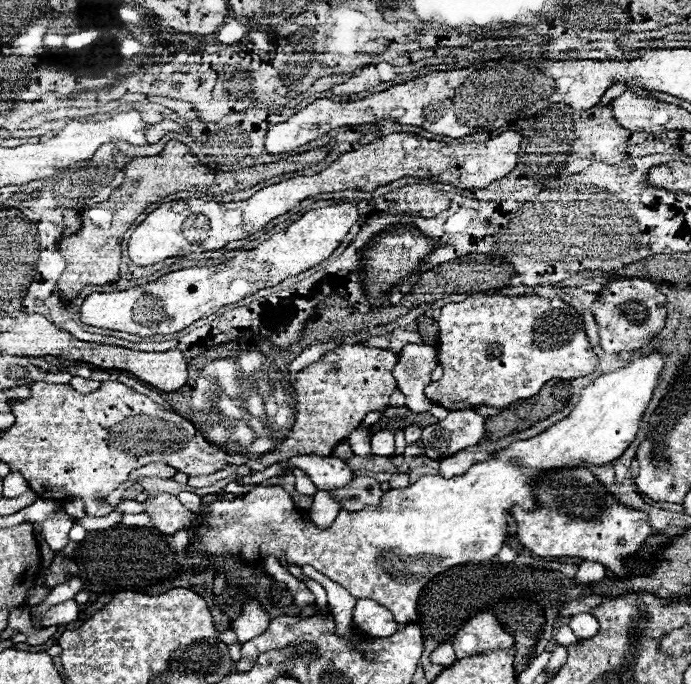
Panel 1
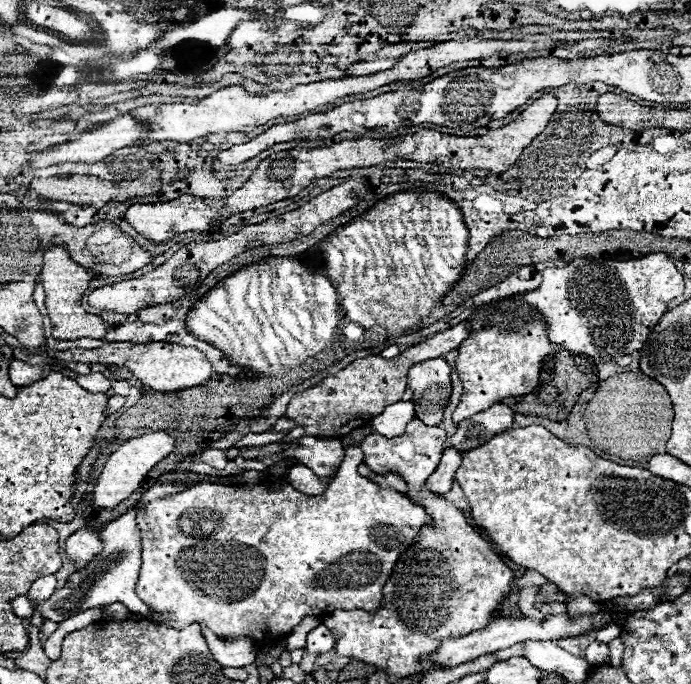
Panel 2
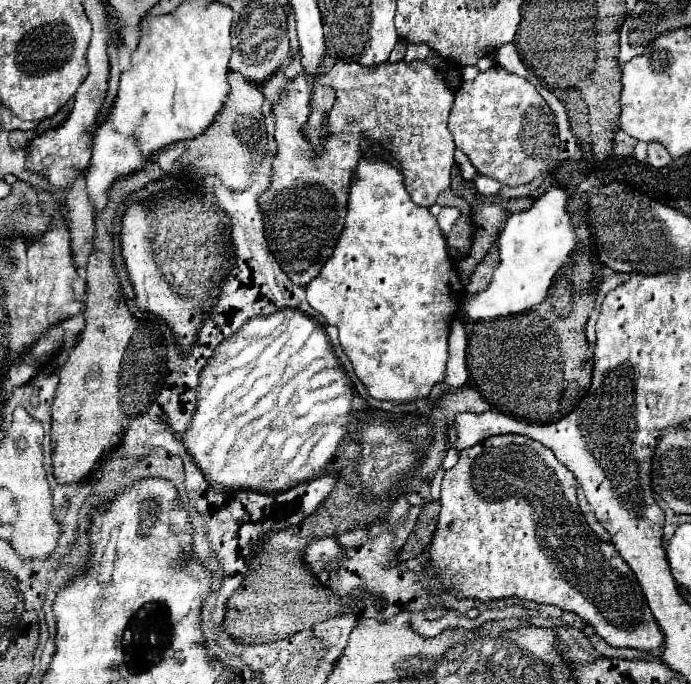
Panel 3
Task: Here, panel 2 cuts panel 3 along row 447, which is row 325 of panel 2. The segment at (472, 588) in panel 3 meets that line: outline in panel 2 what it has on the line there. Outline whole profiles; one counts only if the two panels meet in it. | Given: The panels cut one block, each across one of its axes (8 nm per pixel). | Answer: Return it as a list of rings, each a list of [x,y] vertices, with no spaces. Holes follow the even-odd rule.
[[[514,298],[494,300],[474,308],[470,322],[474,330],[470,338],[460,344],[460,354],[454,364],[464,384],[462,400],[452,414],[454,424],[490,408],[502,398],[534,392],[544,358],[556,352],[556,346],[546,336],[546,322],[542,316]]]

